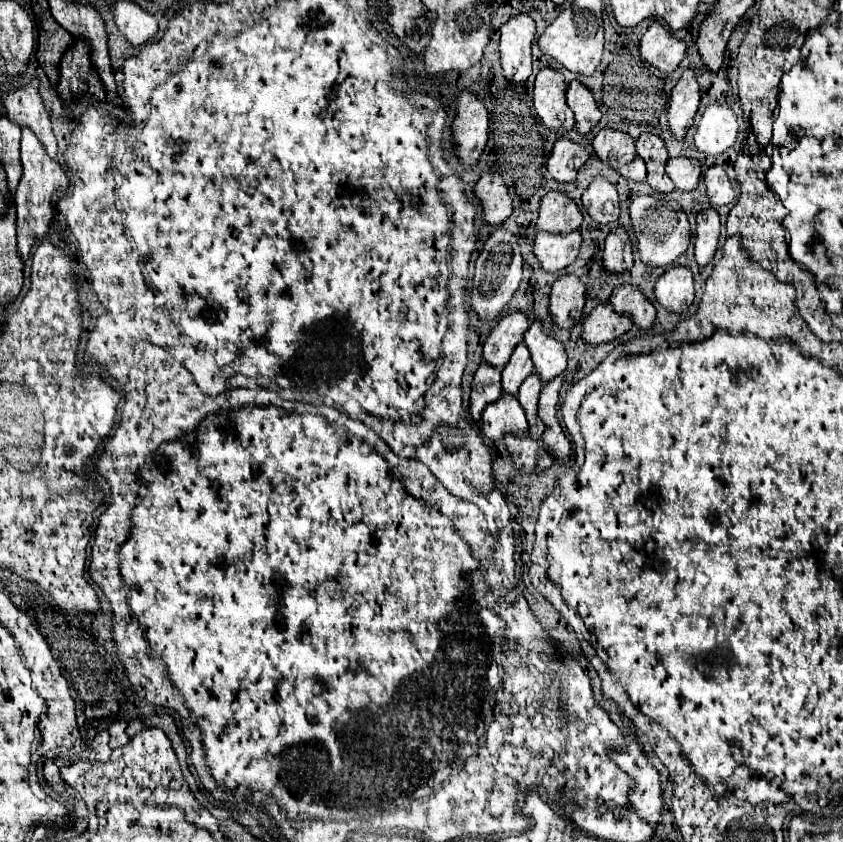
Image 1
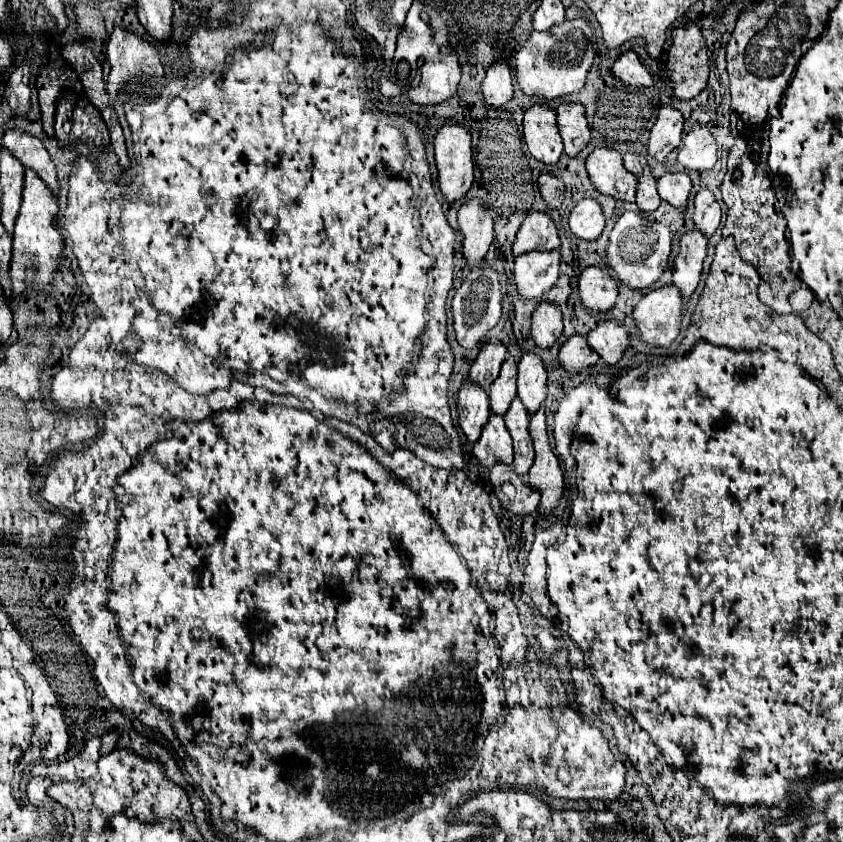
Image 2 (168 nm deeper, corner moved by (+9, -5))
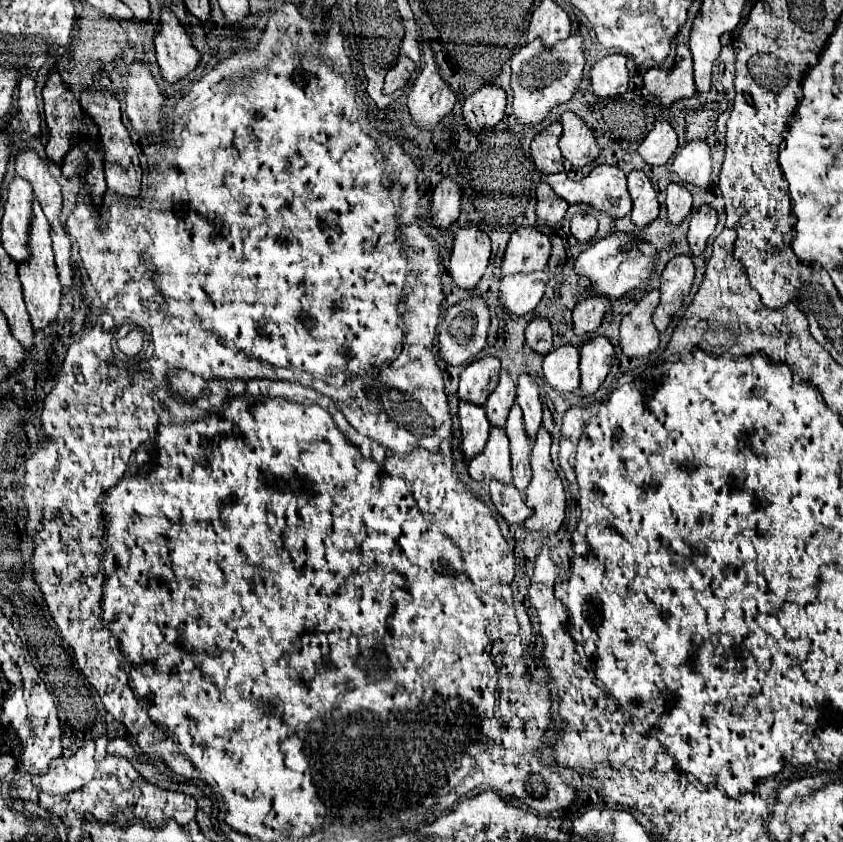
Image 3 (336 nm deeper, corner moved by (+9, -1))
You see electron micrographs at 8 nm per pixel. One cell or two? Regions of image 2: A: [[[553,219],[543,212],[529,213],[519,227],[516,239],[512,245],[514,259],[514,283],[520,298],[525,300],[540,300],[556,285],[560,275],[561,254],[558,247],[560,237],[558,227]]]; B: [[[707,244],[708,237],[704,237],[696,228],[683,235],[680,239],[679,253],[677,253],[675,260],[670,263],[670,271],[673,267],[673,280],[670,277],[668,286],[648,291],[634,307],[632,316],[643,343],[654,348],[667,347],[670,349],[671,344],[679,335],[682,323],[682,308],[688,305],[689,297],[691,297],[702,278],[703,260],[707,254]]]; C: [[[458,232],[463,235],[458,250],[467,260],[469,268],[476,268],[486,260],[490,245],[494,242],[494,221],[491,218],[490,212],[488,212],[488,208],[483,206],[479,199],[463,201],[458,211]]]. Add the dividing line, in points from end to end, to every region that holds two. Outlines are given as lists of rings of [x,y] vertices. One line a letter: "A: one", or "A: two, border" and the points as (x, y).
A: two, border (557, 250), (531, 250), (515, 258)
B: two, border (670, 282), (678, 291), (682, 306)
C: one

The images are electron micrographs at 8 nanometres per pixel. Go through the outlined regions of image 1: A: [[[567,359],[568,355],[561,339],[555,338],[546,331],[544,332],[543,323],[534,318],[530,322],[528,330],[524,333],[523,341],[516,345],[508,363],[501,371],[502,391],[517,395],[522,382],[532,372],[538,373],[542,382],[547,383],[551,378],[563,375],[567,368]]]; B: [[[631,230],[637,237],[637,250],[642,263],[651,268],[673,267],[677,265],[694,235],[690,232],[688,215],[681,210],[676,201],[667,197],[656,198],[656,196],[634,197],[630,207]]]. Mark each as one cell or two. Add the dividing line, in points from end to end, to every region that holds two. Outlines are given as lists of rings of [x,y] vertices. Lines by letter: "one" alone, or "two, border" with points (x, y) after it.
A: two, border (523, 340), (523, 343), (529, 349), (535, 371)
B: one

